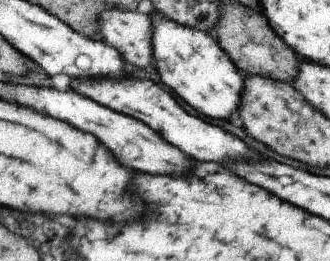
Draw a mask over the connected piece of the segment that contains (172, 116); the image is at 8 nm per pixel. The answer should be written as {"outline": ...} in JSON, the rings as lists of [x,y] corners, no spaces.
{"outline":[[[125,77],[124,79],[106,78],[103,80],[73,79],[70,86],[73,90],[77,90],[79,94],[99,102],[101,106],[143,120],[153,130],[159,130],[159,134],[163,134],[163,138],[167,138],[167,142],[179,146],[185,154],[191,155],[194,160],[223,162],[225,164],[227,161],[256,159],[257,153],[243,144],[240,138],[225,132],[219,126],[189,114],[171,93],[163,90],[161,86],[151,80],[133,79],[131,77]]]}

